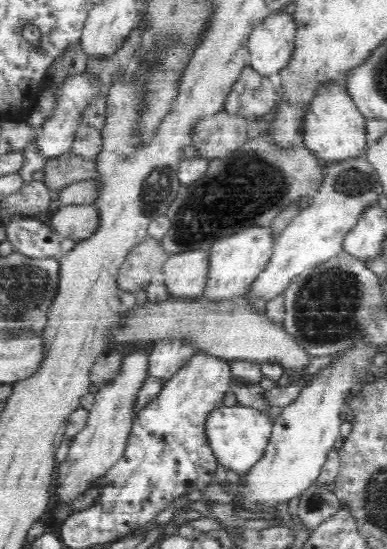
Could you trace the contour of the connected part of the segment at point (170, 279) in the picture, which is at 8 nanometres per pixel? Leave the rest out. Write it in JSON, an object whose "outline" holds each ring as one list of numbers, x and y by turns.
{"outline":[[202,249,175,251,161,271,171,297,195,299,202,295,209,272,209,252]]}

